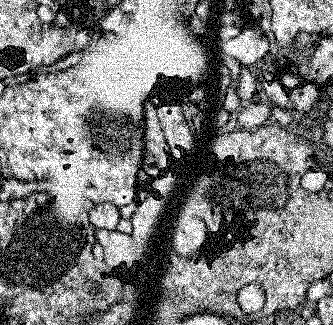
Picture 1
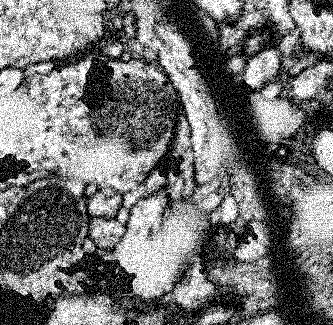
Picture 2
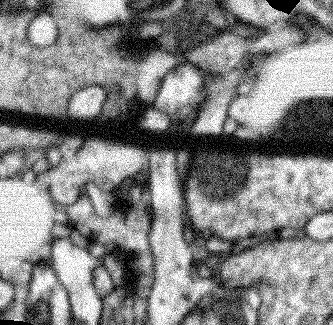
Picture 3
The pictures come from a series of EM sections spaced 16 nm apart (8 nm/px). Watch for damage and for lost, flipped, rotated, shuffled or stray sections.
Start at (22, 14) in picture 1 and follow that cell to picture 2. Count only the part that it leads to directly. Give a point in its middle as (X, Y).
(23, 21)

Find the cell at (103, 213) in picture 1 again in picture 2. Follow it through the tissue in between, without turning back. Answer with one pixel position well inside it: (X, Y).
(103, 203)

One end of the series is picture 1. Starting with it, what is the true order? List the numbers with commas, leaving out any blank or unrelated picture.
1, 3, 2

